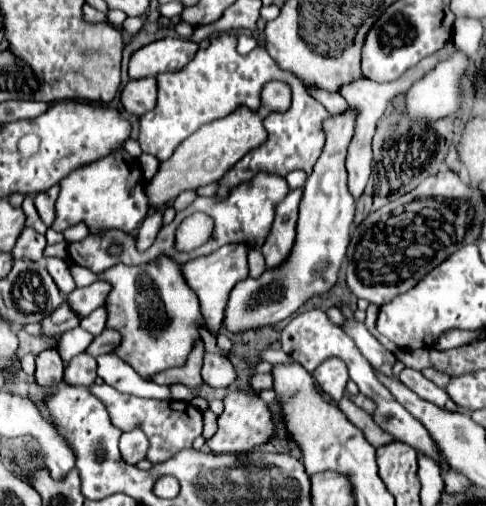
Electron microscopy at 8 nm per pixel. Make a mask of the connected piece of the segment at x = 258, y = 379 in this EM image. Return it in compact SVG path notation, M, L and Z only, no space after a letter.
M255 374L251 378L251 386L261 392L261 390L271 390L273 388L273 374Z

